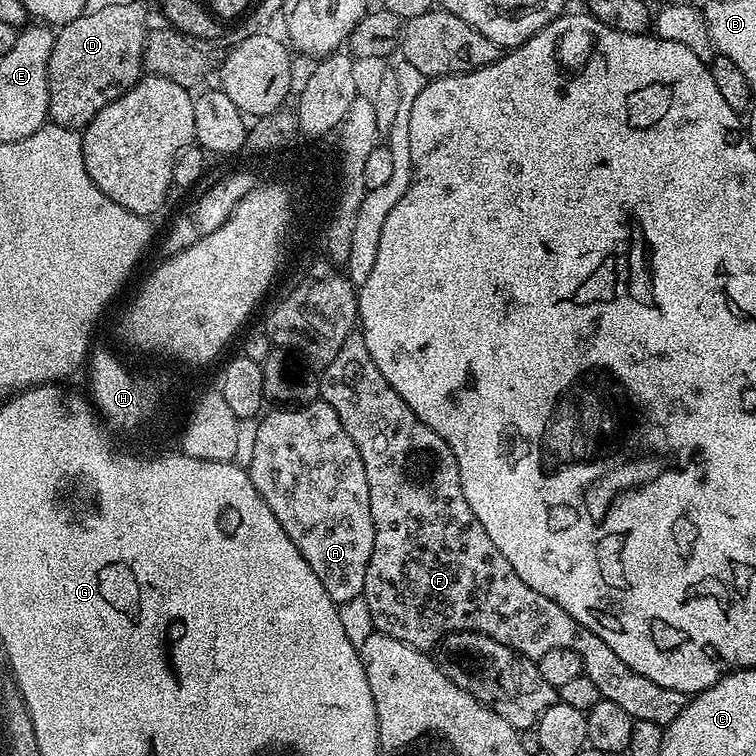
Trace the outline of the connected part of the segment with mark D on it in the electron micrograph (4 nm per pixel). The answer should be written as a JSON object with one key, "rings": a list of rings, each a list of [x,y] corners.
{"rings":[[[104,4],[74,18],[55,33],[48,58],[48,120],[73,130],[83,129],[110,102],[127,88],[133,88],[142,75],[144,45],[144,8],[140,4]]]}

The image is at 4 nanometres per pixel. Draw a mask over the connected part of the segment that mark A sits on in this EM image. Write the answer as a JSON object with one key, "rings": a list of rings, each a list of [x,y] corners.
{"rings":[[[316,398],[313,404],[308,403],[276,406],[273,412],[265,411],[259,417],[253,461],[246,471],[254,482],[254,490],[262,494],[274,518],[278,518],[278,526],[286,530],[290,542],[298,546],[298,554],[306,558],[310,570],[318,574],[318,582],[326,586],[326,594],[330,594],[330,598],[339,606],[364,594],[366,566],[374,550],[370,486],[366,486],[366,466],[362,466],[362,458],[350,434],[346,434],[346,426],[342,426],[334,406],[322,398]]]}

